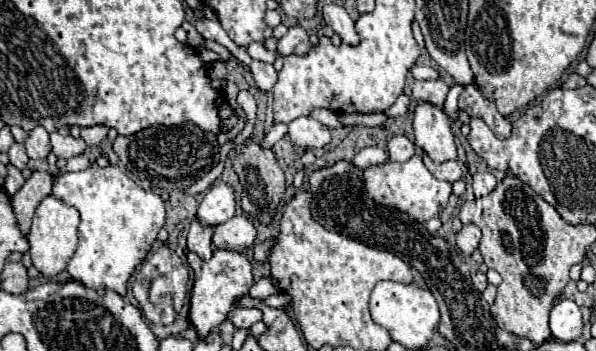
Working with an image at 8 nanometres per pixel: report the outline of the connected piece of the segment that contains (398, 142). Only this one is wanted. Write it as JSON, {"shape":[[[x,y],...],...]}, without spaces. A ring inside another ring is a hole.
{"shape":[[[395,135],[395,137],[389,139],[387,153],[389,153],[389,157],[391,157],[393,161],[403,163],[403,161],[411,159],[417,151],[415,151],[415,145],[413,145],[411,139],[407,139],[405,135]]]}

